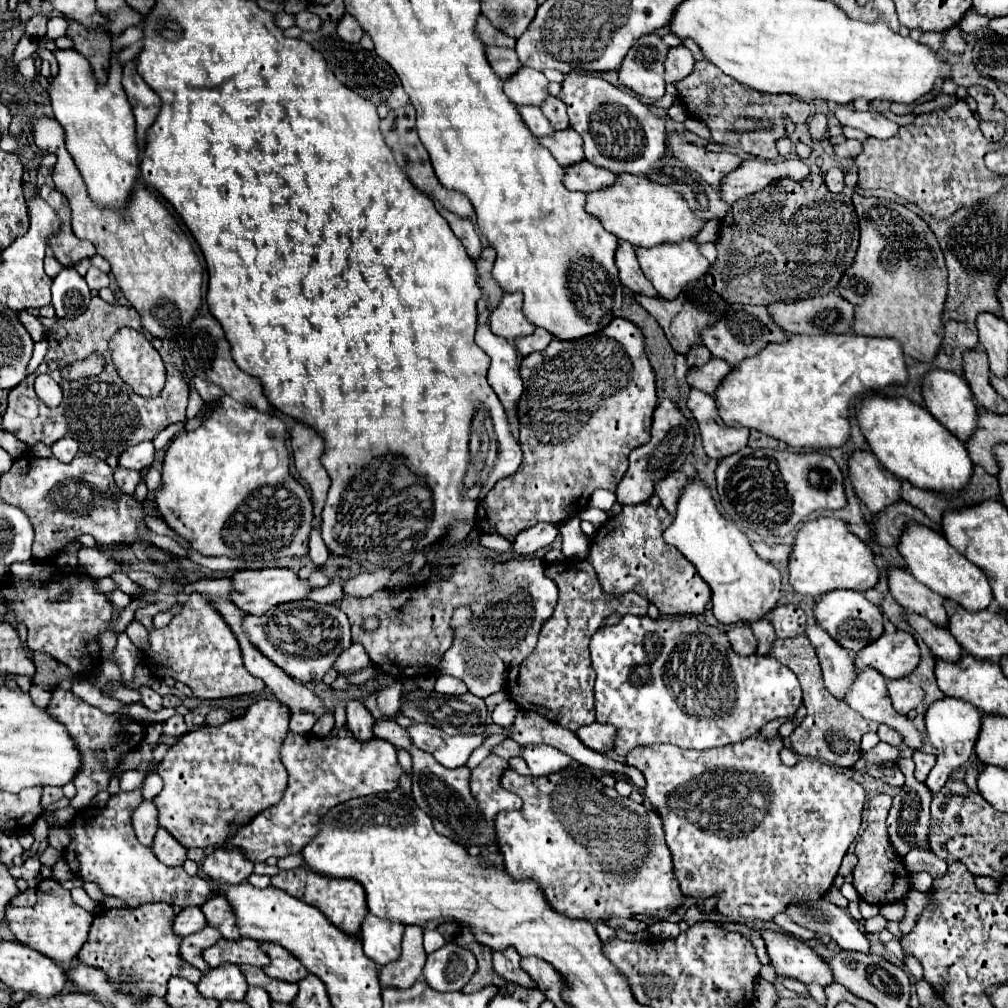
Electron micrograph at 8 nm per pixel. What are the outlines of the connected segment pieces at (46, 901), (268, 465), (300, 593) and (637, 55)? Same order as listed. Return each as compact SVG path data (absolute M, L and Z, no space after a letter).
M42 879L36 893L38 893L36 905L32 905L32 907L12 907L12 905L8 905L4 919L8 921L10 931L14 933L14 937L20 943L26 943L26 945L34 947L36 951L44 953L46 957L66 965L72 959L76 959L84 939L88 937L94 915L84 911L82 907L78 907L72 901L70 891L66 891L54 879Z
M224 395L222 399L218 399L212 405L212 415L192 433L178 433L164 457L164 467L162 467L162 485L160 491L154 491L154 499L156 499L156 509L160 511L160 517L164 519L164 523L184 541L188 541L190 549L198 551L200 555L212 555L212 557L230 557L230 559L280 559L280 557L306 557L308 555L308 535L310 535L310 523L314 519L312 515L312 501L310 501L310 493L294 481L294 477L290 475L290 467L288 467L290 459L288 459L288 451L286 451L286 427L284 423L274 417L274 415L266 415L260 413L252 407L246 407L238 401L234 401L232 397Z
M242 569L232 575L230 599L248 615L264 615L274 605L306 599L310 591L312 591L310 583L298 579L298 575L288 569Z
M654 33L638 39L622 61L620 83L640 97L660 99L664 95L664 59L668 45Z

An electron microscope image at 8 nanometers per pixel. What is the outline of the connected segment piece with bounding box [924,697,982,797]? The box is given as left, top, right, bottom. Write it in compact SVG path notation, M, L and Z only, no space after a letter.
M944 697L932 705L928 705L926 715L924 715L924 723L926 723L926 733L928 733L928 741L936 747L936 755L938 755L938 763L936 767L930 771L928 779L926 779L926 787L928 791L934 795L938 795L938 791L944 787L946 779L950 777L950 773L958 767L962 767L972 749L974 743L978 739L980 733L980 723L982 723L982 715L980 711L976 711L976 707L972 707L970 703L964 703L960 699L952 699L952 697Z

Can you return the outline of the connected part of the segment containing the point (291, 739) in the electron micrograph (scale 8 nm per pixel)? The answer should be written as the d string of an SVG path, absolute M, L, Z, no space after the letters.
M334 727L326 737L316 737L312 733L296 735L288 731L282 741L280 757L288 771L288 787L280 803L238 827L222 845L224 849L242 851L252 863L262 863L272 855L282 859L300 853L300 847L304 847L304 843L316 833L320 815L326 815L336 803L346 803L354 797L394 791L402 775L396 747L392 743L376 737L368 743L360 743L346 727Z

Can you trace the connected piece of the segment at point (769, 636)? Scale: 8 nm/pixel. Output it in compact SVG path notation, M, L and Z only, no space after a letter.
M762 619L762 621L756 621L752 623L752 631L758 639L758 645L756 655L766 655L769 650L772 649L772 643L776 641L776 633L774 633L774 627L768 619Z

